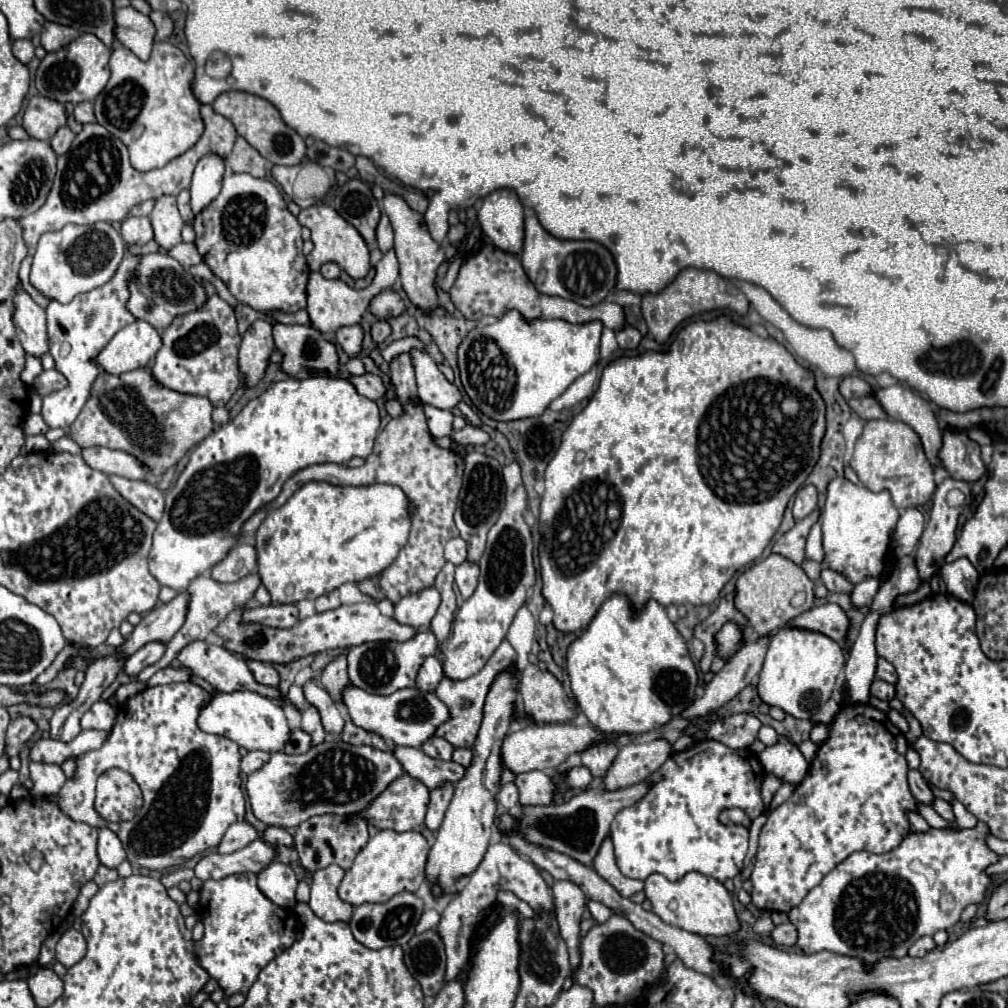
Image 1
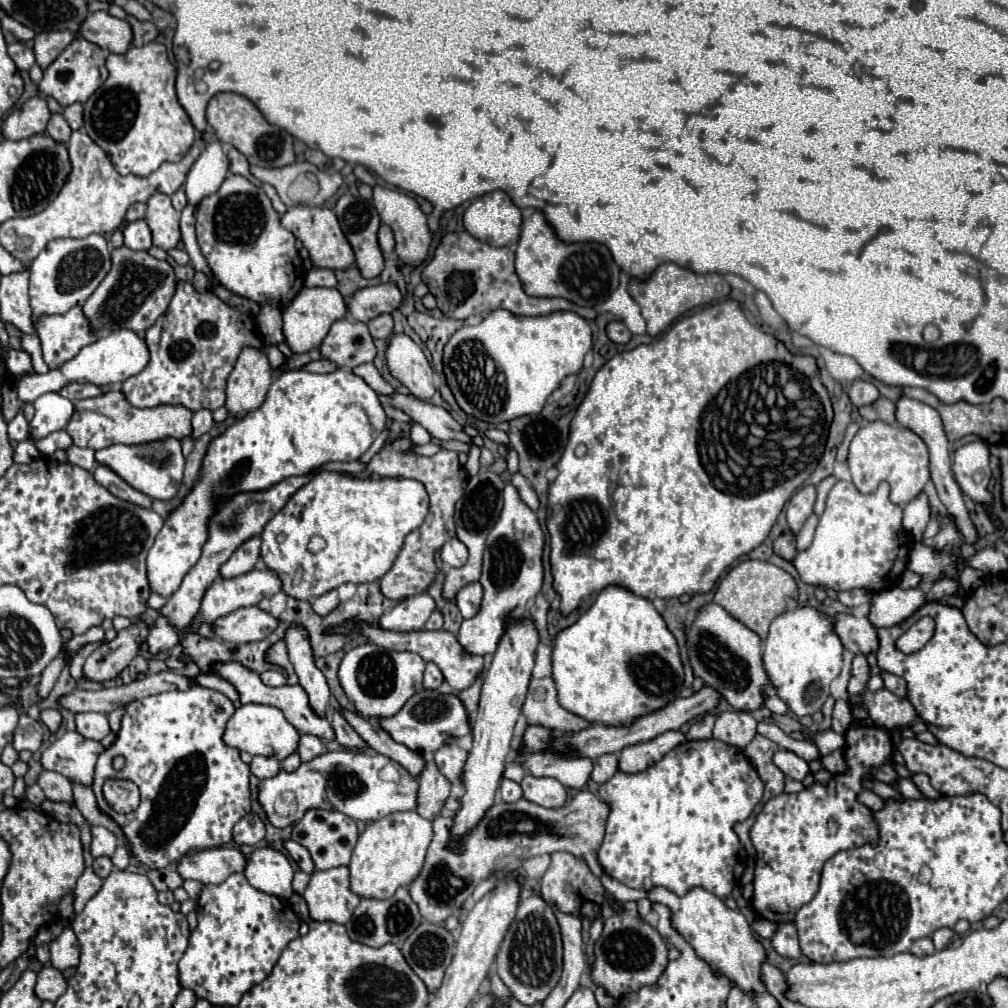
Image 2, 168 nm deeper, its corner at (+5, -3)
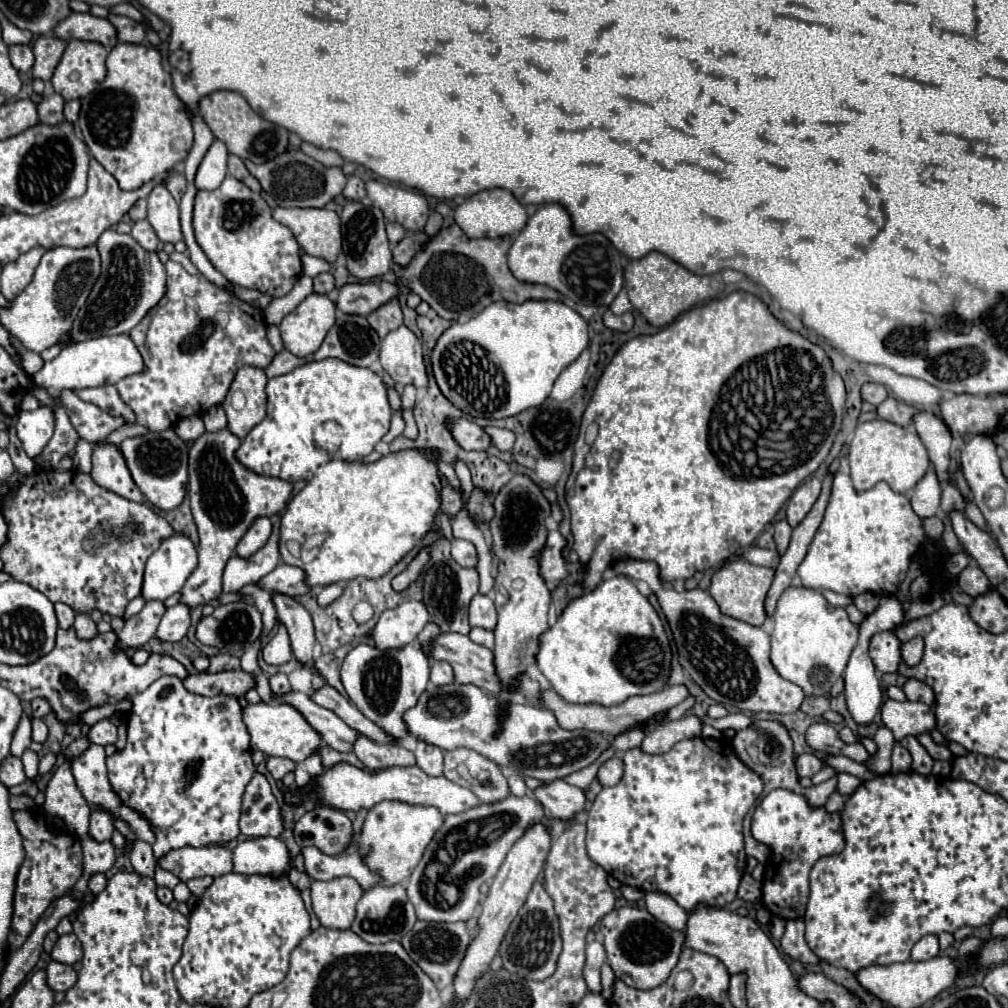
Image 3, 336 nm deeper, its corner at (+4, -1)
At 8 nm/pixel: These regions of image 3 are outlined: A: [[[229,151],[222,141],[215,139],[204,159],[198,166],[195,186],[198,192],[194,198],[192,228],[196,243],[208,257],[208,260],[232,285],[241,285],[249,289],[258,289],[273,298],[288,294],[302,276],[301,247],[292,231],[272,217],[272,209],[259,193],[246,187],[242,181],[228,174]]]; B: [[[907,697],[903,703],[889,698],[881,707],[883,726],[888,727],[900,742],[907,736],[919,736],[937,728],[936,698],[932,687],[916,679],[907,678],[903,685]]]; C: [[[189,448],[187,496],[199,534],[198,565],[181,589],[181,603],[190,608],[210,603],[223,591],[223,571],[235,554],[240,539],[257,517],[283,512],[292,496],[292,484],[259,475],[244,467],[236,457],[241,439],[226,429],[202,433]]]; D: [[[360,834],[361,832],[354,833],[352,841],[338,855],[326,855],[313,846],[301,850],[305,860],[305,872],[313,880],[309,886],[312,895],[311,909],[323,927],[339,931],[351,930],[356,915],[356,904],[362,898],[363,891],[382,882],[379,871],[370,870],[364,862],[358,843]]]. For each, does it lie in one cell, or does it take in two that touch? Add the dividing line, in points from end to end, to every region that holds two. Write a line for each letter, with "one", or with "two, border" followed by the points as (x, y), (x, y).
A: two, border (227, 173), (216, 188), (198, 190)
B: two, border (906, 700), (919, 700), (934, 708)
C: one
D: two, border (313, 880), (351, 876), (363, 890)

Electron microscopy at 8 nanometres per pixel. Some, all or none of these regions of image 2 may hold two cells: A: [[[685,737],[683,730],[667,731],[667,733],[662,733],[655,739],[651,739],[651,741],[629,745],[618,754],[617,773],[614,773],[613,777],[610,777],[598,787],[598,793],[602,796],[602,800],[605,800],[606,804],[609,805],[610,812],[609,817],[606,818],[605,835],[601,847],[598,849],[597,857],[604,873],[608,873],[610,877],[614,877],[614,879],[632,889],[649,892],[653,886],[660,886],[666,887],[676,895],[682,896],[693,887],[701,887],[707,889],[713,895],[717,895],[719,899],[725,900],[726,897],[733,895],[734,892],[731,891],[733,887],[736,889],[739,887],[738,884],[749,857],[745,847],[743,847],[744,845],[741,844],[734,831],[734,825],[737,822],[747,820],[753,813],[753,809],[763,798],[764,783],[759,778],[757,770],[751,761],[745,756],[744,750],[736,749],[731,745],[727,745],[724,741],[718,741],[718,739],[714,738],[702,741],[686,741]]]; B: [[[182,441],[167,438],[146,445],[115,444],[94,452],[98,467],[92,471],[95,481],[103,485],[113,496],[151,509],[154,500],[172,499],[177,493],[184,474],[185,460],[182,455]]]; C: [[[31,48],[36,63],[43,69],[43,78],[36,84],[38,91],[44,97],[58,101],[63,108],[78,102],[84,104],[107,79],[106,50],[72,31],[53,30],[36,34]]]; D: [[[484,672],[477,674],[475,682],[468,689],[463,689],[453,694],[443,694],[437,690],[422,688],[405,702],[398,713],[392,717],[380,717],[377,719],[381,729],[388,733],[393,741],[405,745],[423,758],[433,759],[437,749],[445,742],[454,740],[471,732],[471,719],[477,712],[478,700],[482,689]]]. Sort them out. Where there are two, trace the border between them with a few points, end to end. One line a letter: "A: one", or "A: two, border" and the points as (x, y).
A: two, border (685, 741), (671, 748), (657, 762), (649, 765), (641, 772), (623, 772), (618, 770)
B: two, border (98, 465), (108, 466), (126, 482), (144, 492), (153, 500)
C: two, border (76, 34), (61, 52), (44, 70)
D: two, border (456, 693), (463, 706), (470, 719)

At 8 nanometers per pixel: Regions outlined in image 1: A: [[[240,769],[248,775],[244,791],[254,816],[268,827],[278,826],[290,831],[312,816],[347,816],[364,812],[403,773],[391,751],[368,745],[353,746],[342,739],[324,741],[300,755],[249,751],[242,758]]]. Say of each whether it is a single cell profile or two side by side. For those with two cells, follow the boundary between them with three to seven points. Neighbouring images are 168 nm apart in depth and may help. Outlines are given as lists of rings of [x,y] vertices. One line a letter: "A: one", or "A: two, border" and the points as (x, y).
A: two, border (270, 754), (269, 760), (264, 765), (248, 775)

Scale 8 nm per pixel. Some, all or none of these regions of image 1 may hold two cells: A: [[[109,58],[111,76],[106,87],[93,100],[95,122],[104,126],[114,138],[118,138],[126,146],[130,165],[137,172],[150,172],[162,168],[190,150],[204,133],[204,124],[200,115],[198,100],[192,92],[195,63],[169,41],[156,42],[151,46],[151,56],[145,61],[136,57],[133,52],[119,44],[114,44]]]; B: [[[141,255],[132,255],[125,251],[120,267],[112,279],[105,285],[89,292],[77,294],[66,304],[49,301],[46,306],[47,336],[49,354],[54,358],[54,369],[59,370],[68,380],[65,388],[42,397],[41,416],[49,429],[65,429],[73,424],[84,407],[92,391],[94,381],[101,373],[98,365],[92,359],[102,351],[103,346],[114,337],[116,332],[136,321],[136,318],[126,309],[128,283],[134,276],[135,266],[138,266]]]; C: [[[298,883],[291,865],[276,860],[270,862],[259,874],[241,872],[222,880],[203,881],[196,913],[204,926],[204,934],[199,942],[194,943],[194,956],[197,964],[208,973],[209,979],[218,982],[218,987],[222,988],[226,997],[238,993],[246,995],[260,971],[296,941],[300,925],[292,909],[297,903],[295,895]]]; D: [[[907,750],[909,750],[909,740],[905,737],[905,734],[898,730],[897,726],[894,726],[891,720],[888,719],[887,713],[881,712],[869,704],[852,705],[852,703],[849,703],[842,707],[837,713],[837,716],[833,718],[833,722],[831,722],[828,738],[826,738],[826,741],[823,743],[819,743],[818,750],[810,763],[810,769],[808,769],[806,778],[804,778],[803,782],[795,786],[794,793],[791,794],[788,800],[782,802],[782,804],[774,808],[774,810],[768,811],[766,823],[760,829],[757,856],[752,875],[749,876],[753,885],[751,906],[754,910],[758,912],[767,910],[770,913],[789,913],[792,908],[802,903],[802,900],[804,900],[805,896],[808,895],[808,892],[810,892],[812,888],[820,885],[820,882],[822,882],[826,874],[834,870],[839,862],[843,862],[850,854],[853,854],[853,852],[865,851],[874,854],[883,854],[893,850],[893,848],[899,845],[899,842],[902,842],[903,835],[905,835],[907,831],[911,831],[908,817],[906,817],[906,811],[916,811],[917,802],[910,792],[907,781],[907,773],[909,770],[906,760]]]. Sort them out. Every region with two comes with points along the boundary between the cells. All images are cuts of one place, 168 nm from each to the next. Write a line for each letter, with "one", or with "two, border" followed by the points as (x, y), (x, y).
A: one
B: one
C: two, border (257, 874), (257, 887), (275, 903), (291, 910)
D: one

